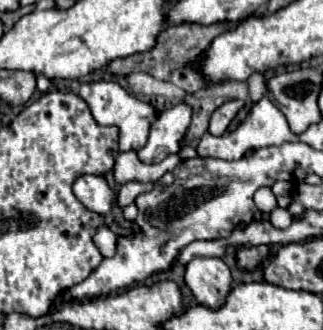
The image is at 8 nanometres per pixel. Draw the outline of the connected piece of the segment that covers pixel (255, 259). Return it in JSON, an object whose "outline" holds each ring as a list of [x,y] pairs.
{"outline":[[[262,246],[262,248],[244,248],[242,252],[236,254],[238,266],[242,270],[252,270],[252,268],[256,268],[268,256],[268,252],[270,252],[268,246]]]}

